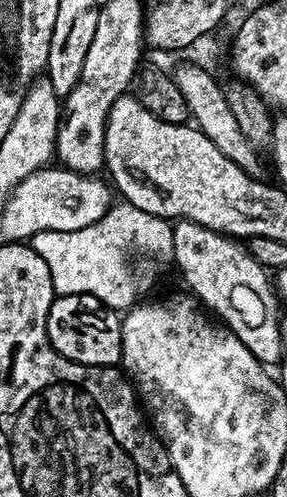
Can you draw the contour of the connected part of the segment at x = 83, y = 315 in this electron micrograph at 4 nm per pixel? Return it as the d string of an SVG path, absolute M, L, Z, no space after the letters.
M59 295L49 307L49 319L47 330L53 347L70 361L76 361L82 365L101 365L115 367L122 362L121 355L121 327L123 326L120 314L107 305L101 303L93 295Z

